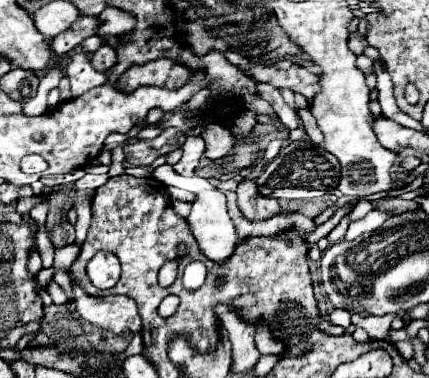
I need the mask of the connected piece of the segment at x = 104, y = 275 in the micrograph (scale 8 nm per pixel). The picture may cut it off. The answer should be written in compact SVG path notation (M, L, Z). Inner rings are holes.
M98 252L90 258L88 266L88 278L96 288L112 288L120 278L120 262L112 252Z

